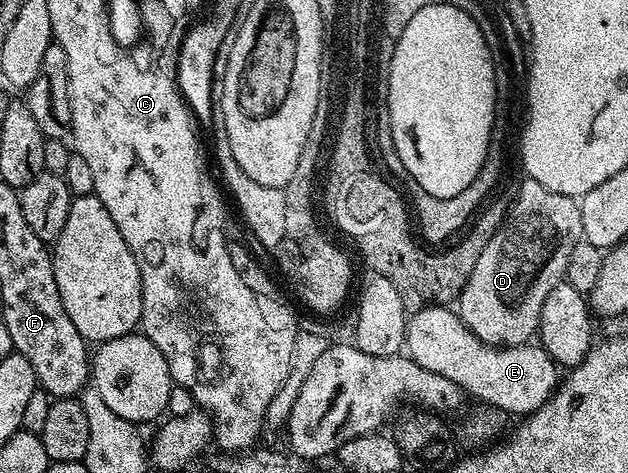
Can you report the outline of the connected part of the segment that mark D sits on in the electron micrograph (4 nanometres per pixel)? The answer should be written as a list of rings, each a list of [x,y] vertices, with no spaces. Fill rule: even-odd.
[[[526,177],[511,198],[509,211],[501,226],[488,240],[488,249],[479,257],[475,270],[461,290],[459,297],[459,315],[467,328],[489,346],[511,347],[524,346],[529,338],[538,333],[539,316],[543,312],[543,300],[551,296],[551,288],[565,281],[567,260],[571,260],[571,252],[575,244],[583,241],[583,220],[578,199],[551,192],[551,188],[543,188],[535,179]]]

